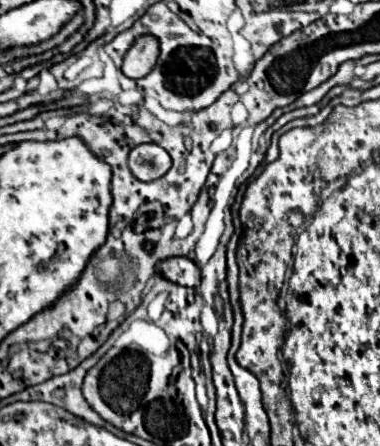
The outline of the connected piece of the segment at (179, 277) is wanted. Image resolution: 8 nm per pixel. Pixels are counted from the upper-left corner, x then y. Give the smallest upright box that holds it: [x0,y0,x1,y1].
[161,257,199,287]

